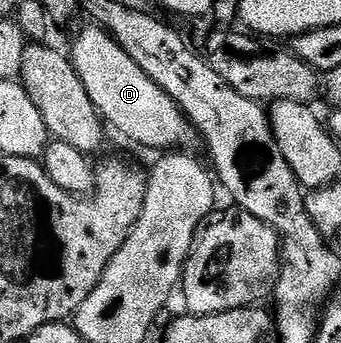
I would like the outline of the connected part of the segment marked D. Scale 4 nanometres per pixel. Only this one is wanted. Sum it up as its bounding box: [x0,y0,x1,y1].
[71,26,191,150]

